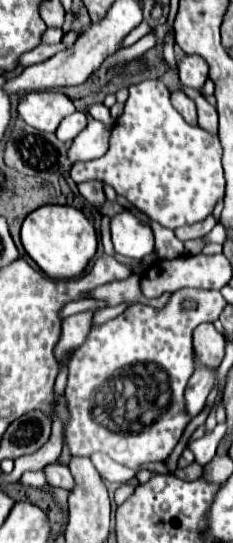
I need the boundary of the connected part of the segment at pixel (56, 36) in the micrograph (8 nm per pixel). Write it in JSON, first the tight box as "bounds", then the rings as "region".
{"bounds":[40,28,64,44],"region":[[[46,28],[46,32],[42,34],[40,44],[58,44],[62,40],[62,36],[64,36],[62,28]]]}

